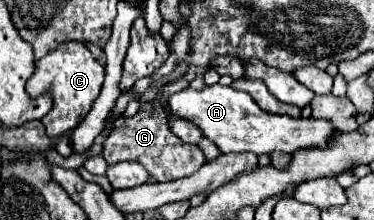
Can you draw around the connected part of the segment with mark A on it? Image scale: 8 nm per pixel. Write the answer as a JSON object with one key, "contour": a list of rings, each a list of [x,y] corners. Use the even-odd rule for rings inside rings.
{"contour":[[[212,85],[204,87],[202,91],[184,89],[168,99],[170,113],[182,119],[188,119],[196,123],[204,137],[208,137],[212,143],[218,145],[222,153],[244,153],[252,151],[256,155],[262,153],[274,153],[282,151],[288,155],[294,155],[302,149],[324,149],[328,147],[332,135],[336,133],[334,125],[330,121],[318,121],[318,119],[292,119],[288,115],[272,115],[262,111],[250,95],[244,91],[236,91],[232,87]]]}

